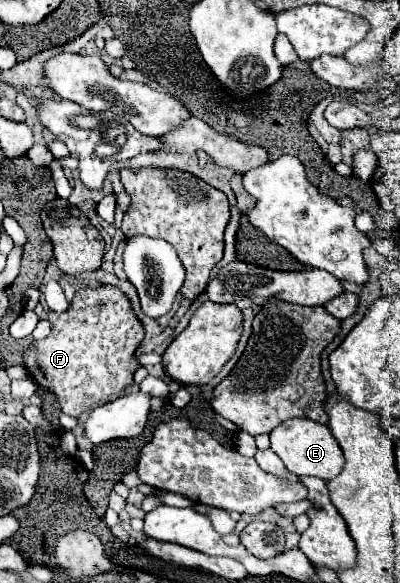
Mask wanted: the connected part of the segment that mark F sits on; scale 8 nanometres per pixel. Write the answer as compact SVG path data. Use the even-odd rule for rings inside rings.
M112 284L82 288L66 312L50 310L48 316L52 332L26 348L24 366L38 386L56 394L62 412L76 418L132 384L132 374L138 370L134 352L144 338L144 326L120 288Z

